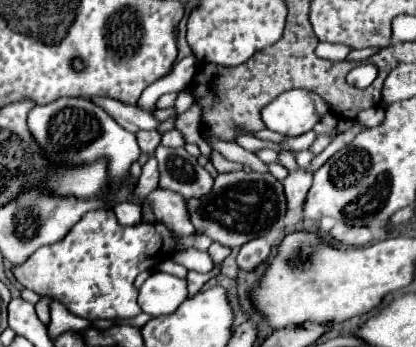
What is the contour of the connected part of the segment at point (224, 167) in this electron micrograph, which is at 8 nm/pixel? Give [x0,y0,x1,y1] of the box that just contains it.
[210,152,242,172]

